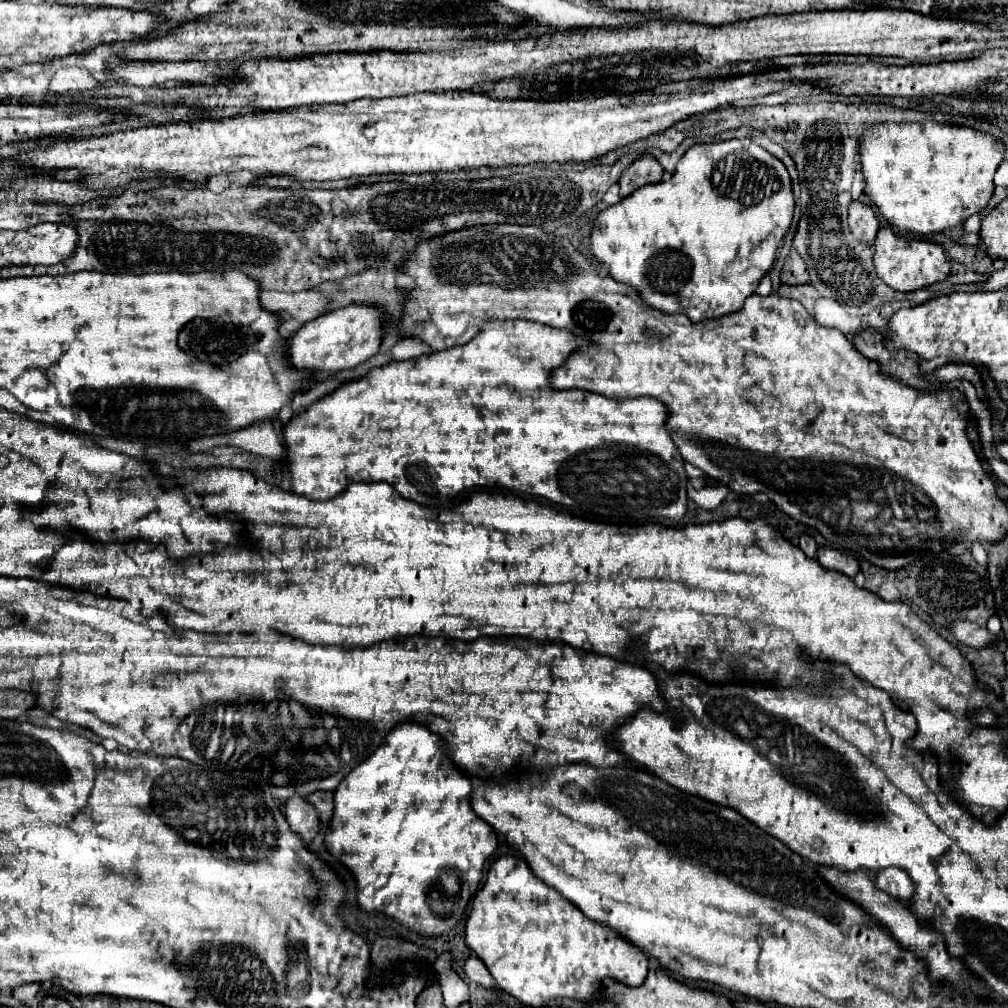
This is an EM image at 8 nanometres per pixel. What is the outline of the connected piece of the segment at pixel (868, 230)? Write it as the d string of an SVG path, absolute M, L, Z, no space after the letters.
M852 201L848 223L850 223L850 231L854 233L856 239L860 239L862 243L868 243L868 245L874 243L880 223L878 223L872 207L868 207L860 201Z

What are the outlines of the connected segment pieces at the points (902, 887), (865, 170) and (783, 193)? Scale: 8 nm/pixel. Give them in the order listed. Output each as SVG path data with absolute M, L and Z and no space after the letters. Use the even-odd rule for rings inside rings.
M882 869L874 877L874 885L876 889L902 901L912 897L912 881L908 881L908 875L902 869Z
M924 121L924 123L878 123L868 127L862 137L860 137L860 163L862 163L862 175L864 175L864 193L870 197L870 201L880 209L880 213L894 223L902 233L916 233L916 235L928 235L928 233L940 233L940 231L948 231L954 229L958 225L962 225L970 215L974 213L982 213L984 207L988 205L992 193L994 193L994 173L998 169L998 165L1004 159L1004 145L994 139L990 133L982 133L976 131L972 127L966 125L952 125L952 123L932 123L932 121Z
M734 139L734 141L708 143L708 145L692 145L682 155L682 159L678 161L676 171L674 171L670 181L644 185L644 187L636 189L636 193L620 199L618 203L614 203L614 205L610 205L610 207L606 207L604 211L598 213L598 217L594 219L592 233L590 233L590 251L600 265L608 267L608 273L610 273L612 279L634 287L638 291L640 299L648 307L658 309L662 313L684 313L692 321L716 319L716 317L734 313L734 309L740 309L740 305L744 305L746 297L750 297L756 291L760 279L774 265L778 245L780 245L784 233L788 231L788 227L792 223L792 213L794 213L794 197L792 197L790 175L788 175L786 167L774 155L770 155L766 149L762 149L760 145L756 145L754 141L748 141L748 139Z

